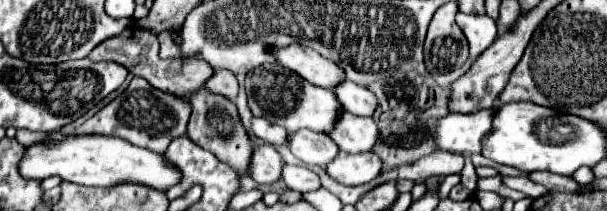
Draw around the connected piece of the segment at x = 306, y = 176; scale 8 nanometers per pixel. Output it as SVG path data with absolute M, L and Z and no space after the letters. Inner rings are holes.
M284 165L282 167L282 179L284 179L288 189L298 191L298 193L316 191L320 187L318 175L304 165Z

